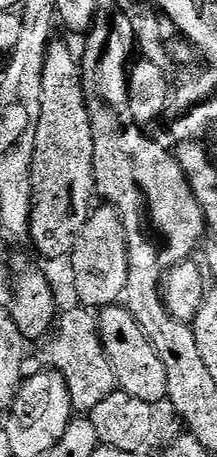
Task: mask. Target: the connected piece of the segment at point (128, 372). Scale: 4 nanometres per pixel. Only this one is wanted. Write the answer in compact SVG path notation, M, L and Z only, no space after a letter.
M115 306L113 308L103 308L97 313L96 317L99 331L102 335L102 343L114 367L117 387L123 392L132 394L132 398L140 398L140 402L148 402L155 406L161 405L161 400L165 401L170 394L168 390L168 370L164 366L156 346L148 338L148 334L144 334L144 330L136 322L136 318L132 313L130 313L129 307Z

